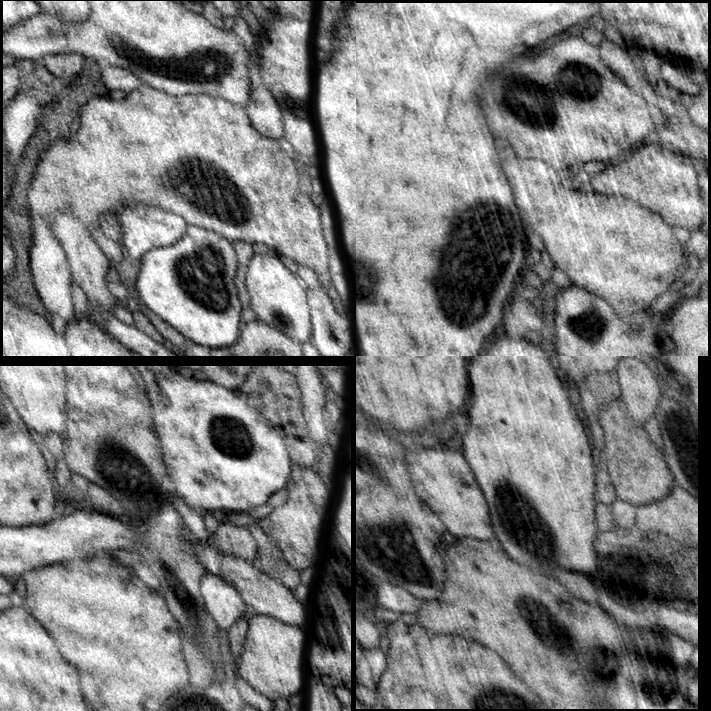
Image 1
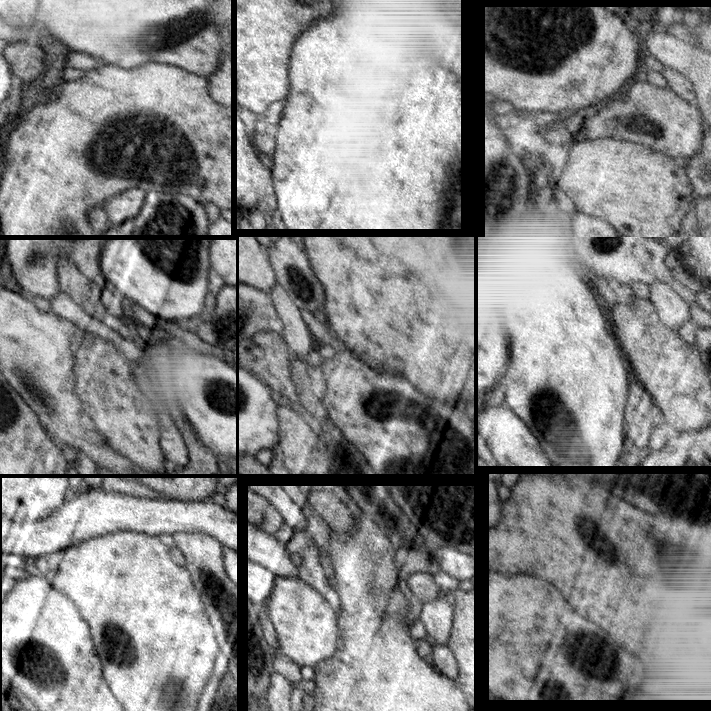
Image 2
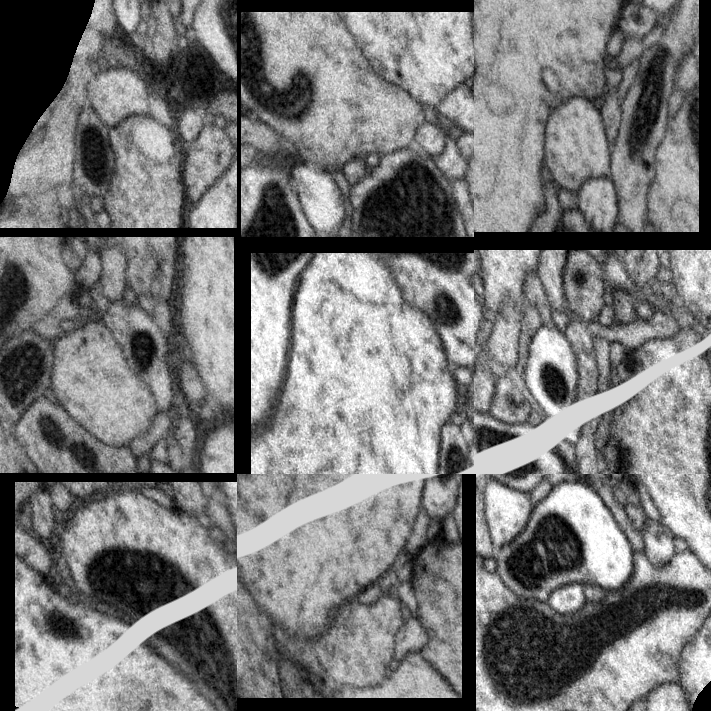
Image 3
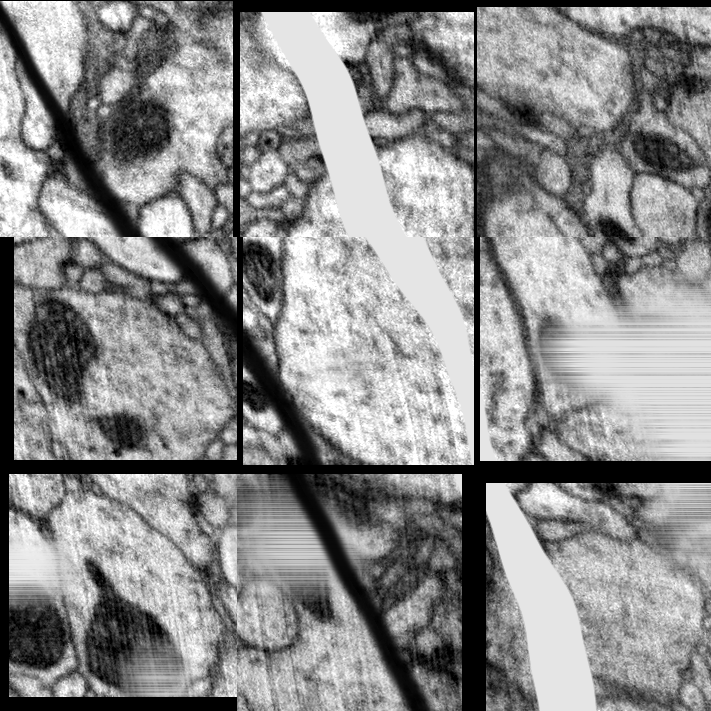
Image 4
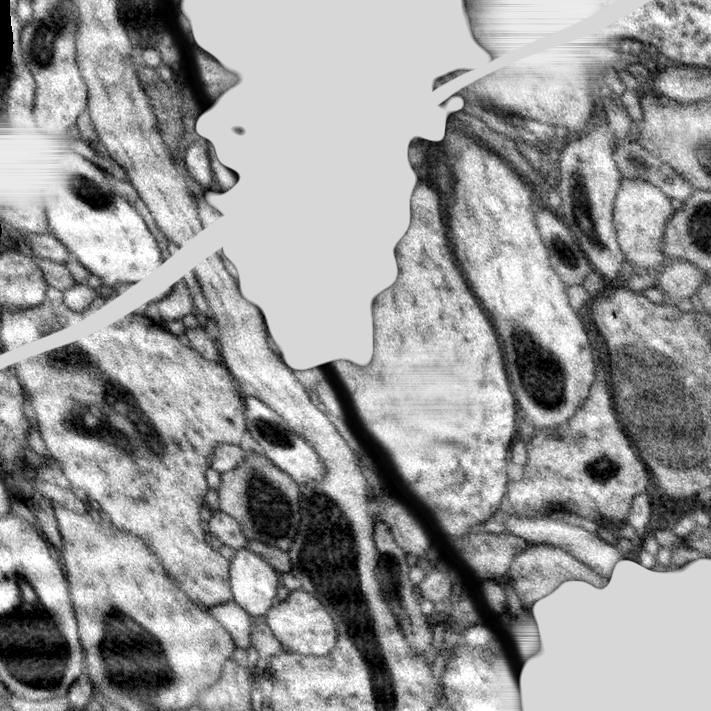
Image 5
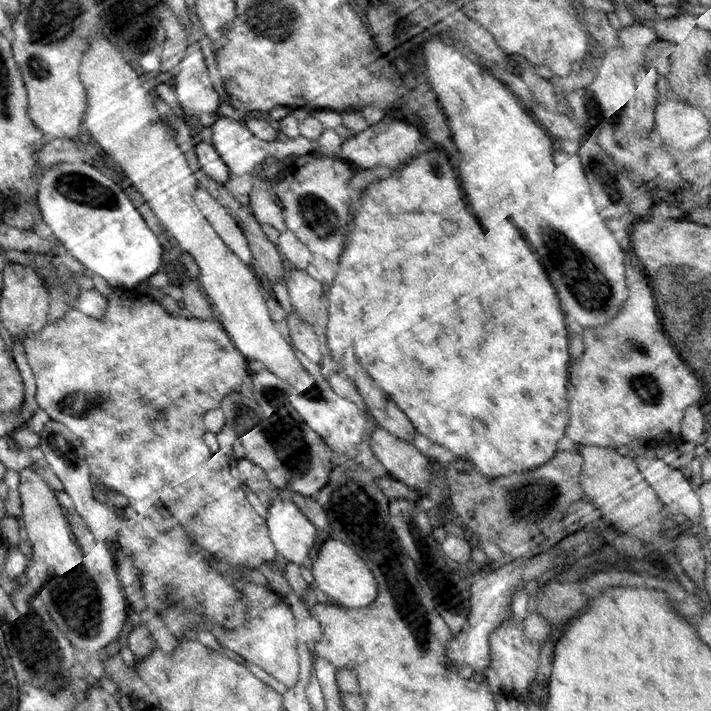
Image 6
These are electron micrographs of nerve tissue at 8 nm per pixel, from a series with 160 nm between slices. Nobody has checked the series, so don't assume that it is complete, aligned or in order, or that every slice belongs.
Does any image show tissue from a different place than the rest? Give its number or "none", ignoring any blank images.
none

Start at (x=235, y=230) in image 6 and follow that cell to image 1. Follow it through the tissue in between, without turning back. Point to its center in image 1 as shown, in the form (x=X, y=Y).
(x=275, y=297)

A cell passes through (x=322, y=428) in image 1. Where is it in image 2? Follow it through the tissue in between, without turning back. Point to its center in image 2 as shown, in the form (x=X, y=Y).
(x=296, y=335)

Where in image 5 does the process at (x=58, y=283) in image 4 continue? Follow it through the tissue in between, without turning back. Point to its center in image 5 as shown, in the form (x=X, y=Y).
(x=15, y=282)

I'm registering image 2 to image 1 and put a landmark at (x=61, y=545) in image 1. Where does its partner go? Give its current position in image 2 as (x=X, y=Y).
(x=78, y=524)

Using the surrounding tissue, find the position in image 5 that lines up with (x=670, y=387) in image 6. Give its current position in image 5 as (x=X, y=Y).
(x=619, y=472)

